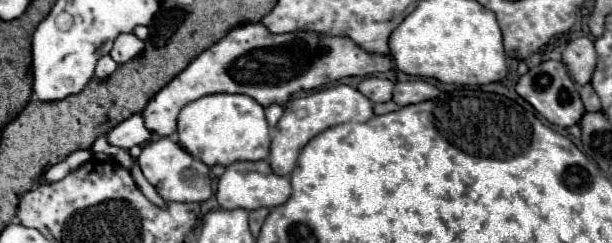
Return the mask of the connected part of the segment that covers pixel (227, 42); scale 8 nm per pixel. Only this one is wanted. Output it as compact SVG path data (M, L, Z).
M261 22L233 28L223 40L201 52L181 74L161 88L141 112L145 126L159 136L171 136L177 130L177 116L189 102L209 94L247 94L261 106L281 104L301 90L315 90L345 76L371 76L393 70L391 56L373 54L357 46L349 36L327 36L299 30L273 34Z

